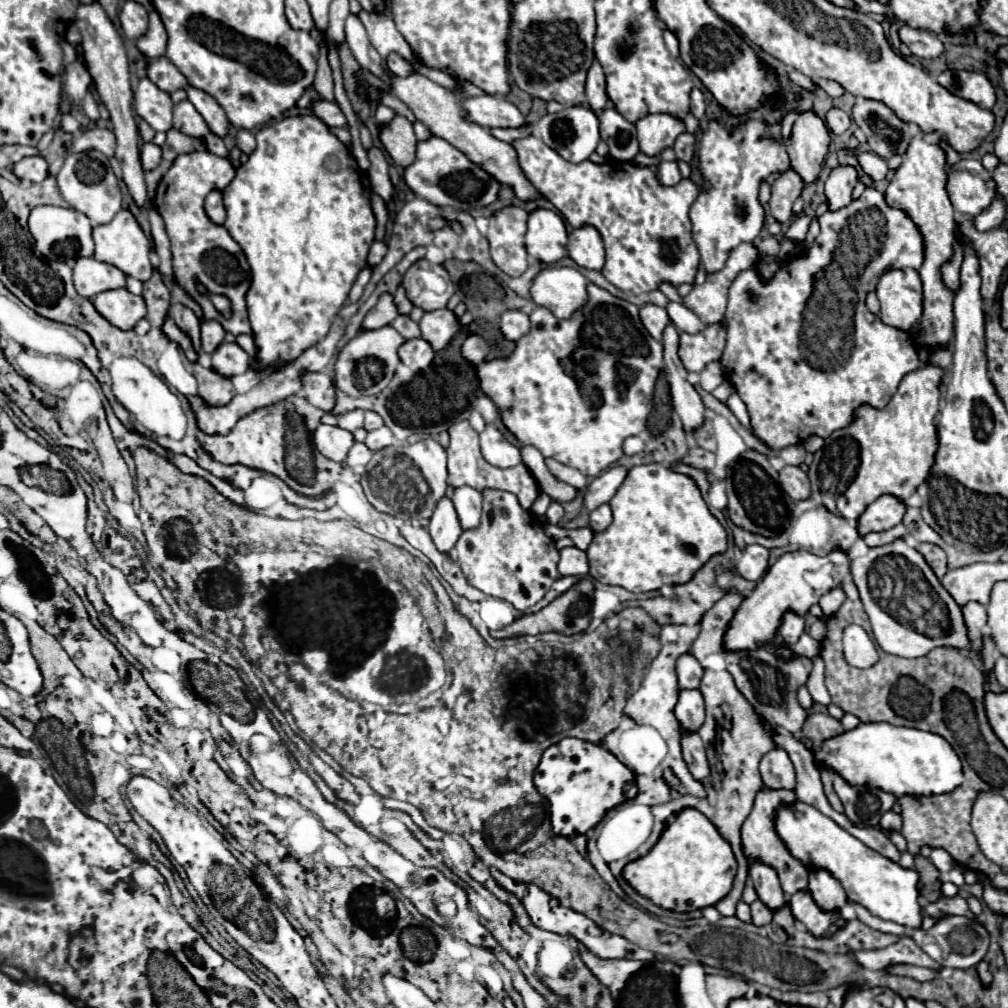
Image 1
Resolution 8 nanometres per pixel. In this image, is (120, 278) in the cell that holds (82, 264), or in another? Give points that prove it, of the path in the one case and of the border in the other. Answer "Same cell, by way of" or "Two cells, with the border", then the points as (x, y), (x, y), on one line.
Same cell, by way of (114, 280)

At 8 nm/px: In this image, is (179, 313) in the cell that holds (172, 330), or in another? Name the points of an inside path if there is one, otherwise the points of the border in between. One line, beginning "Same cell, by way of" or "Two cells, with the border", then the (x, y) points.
Two cells, with the border (172, 319), (184, 333), (191, 337), (194, 349), (198, 352)

